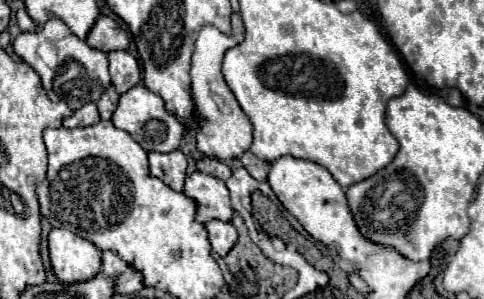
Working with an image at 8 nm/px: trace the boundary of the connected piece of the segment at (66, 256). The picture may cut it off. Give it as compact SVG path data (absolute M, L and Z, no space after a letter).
M52 229L48 245L54 273L62 283L86 281L102 269L102 251L68 229Z

